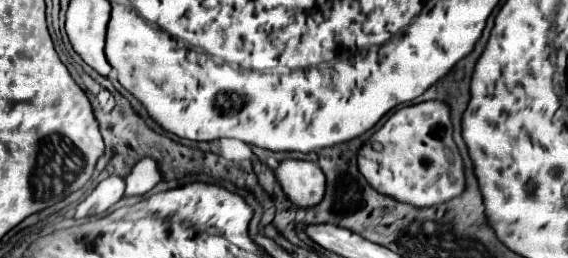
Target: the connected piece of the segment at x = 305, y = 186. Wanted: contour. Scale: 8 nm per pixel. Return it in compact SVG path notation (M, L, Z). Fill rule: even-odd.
M285 159L275 169L277 183L289 201L297 207L317 205L325 193L325 175L311 161Z

